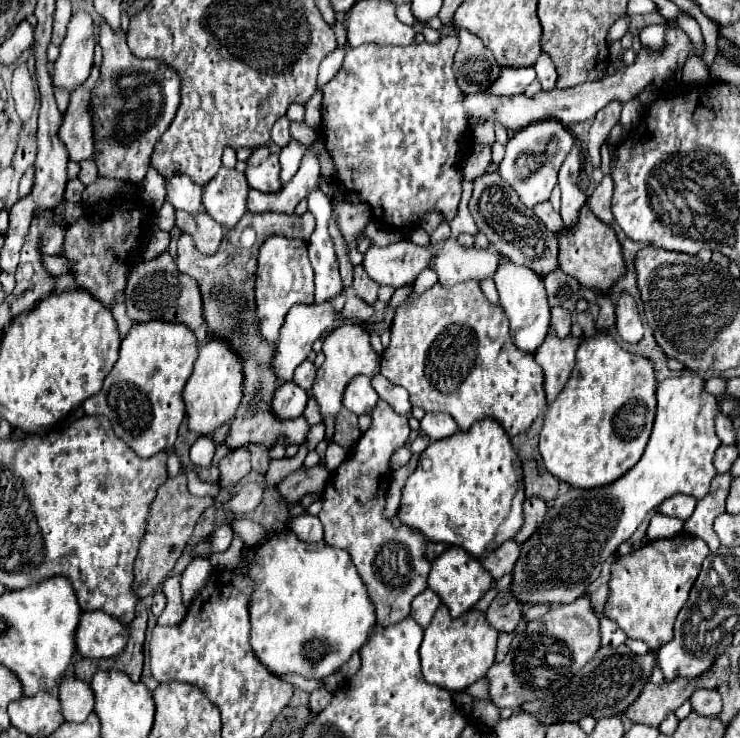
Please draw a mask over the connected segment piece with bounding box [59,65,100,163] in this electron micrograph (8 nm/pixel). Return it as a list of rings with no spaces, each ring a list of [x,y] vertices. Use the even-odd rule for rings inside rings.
[[[92,66],[87,81],[71,93],[71,103],[63,115],[63,123],[59,127],[59,141],[67,147],[71,161],[83,161],[91,159],[93,153],[93,125],[91,125],[91,113],[89,113],[89,91],[93,89],[93,83],[99,78],[99,68]]]

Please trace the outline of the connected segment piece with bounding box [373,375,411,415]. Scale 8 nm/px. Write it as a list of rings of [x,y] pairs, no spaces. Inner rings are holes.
[[[375,375],[373,377],[373,387],[375,387],[379,399],[387,401],[397,413],[401,413],[401,415],[409,415],[411,413],[409,393],[403,387],[389,383],[389,379],[385,379],[383,375]]]

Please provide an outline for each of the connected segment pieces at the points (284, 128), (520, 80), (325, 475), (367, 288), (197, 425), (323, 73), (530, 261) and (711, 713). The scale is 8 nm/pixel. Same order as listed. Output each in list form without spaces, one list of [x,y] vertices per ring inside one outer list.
[[[287,117],[277,119],[277,123],[275,123],[273,131],[271,131],[271,137],[273,137],[273,143],[279,145],[281,149],[289,145],[289,141],[291,141],[291,133],[289,133],[289,119],[287,119]]]
[[[507,67],[501,71],[499,79],[495,79],[495,83],[487,89],[489,95],[495,97],[511,97],[511,95],[519,95],[527,89],[527,85],[533,81],[533,67]]]
[[[325,467],[313,469],[299,469],[287,475],[279,485],[277,491],[287,503],[299,503],[307,493],[321,493],[329,479],[329,471]]]
[[[361,265],[355,267],[353,289],[355,289],[357,297],[361,297],[363,301],[367,301],[367,303],[371,303],[371,305],[377,301],[377,289],[379,289],[379,285],[377,285],[377,283],[363,271]]]
[[[209,339],[203,347],[199,347],[199,357],[195,361],[193,375],[189,377],[183,389],[183,403],[187,413],[187,427],[189,431],[201,435],[213,435],[223,423],[235,417],[235,411],[241,403],[241,385],[243,385],[243,371],[239,357],[227,347],[221,339]]]
[[[337,49],[337,51],[333,51],[331,55],[327,55],[327,57],[321,61],[319,79],[317,79],[319,87],[327,85],[327,83],[333,79],[333,75],[339,73],[339,67],[341,67],[341,63],[343,63],[343,57],[345,57],[345,49]]]
[[[499,173],[483,175],[473,181],[473,195],[469,199],[469,211],[479,227],[489,237],[489,243],[495,251],[501,251],[505,257],[509,257],[515,265],[529,267],[537,275],[547,275],[557,269],[559,265],[559,243],[555,233],[547,231],[539,219],[535,219],[535,213],[519,201],[519,195],[503,183]]]
[[[697,689],[691,695],[691,709],[703,717],[719,717],[721,695],[715,689]]]

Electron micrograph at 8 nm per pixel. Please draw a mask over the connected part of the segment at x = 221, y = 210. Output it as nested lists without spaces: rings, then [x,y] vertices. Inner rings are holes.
[[[221,167],[215,179],[203,187],[203,207],[217,223],[231,229],[247,213],[247,193],[245,173]]]

